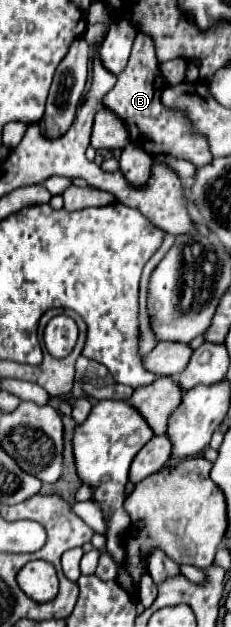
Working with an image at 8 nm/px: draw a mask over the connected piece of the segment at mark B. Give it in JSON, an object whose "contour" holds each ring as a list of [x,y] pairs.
{"contour":[[[137,34],[129,56],[129,64],[121,72],[121,76],[117,76],[117,84],[103,96],[103,106],[115,112],[135,134],[143,134],[151,146],[145,150],[151,152],[153,156],[173,154],[177,158],[193,162],[195,166],[203,166],[211,162],[207,140],[203,136],[193,136],[189,128],[189,120],[183,120],[181,112],[169,112],[167,108],[163,108],[161,104],[163,88],[165,88],[165,80],[159,72],[159,64],[153,52],[153,40],[149,40],[149,36]]]}

